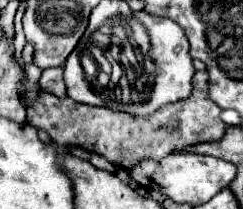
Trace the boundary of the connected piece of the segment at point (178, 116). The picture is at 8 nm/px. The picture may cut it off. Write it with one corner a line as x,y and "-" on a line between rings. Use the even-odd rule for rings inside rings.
195,72
193,92
187,100
167,104
153,112
153,116
131,116
127,112
115,112
109,108
77,104
69,98
57,98
51,92
41,90
37,100
27,108
27,122
33,128
45,130
49,138
59,146
79,146
87,152
95,152
107,158
111,164
129,170
141,158
163,158
173,150
183,150
201,142
215,142
225,136
227,126
219,118
221,108
209,100
207,72

